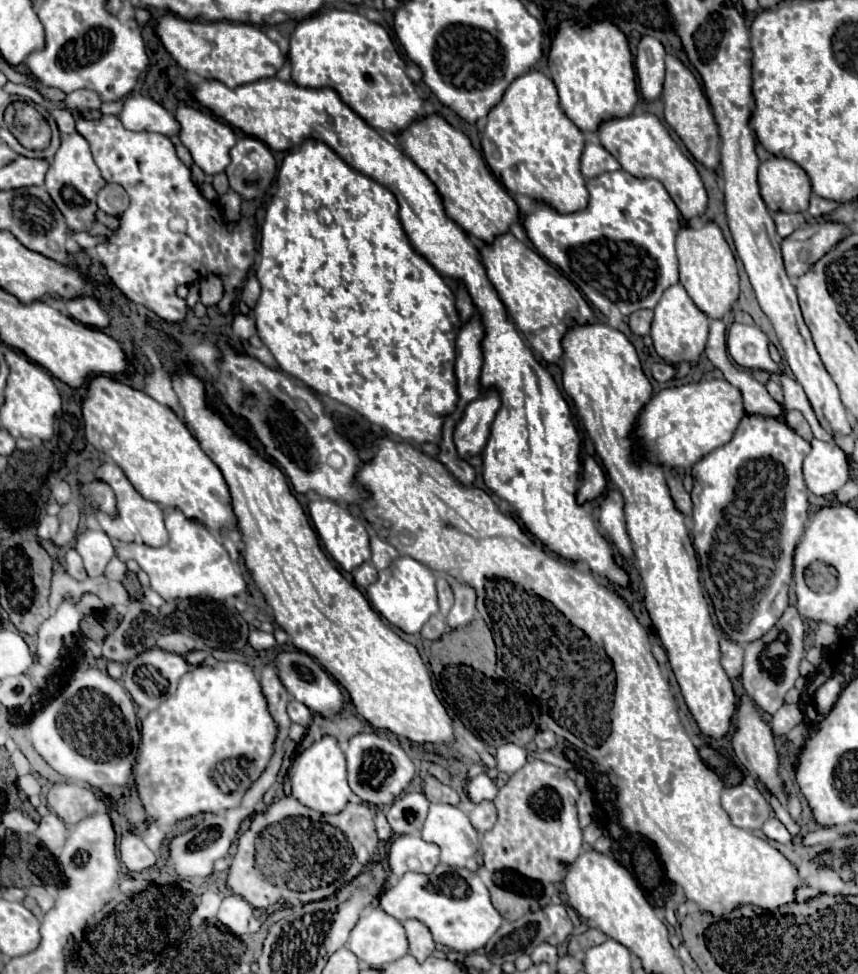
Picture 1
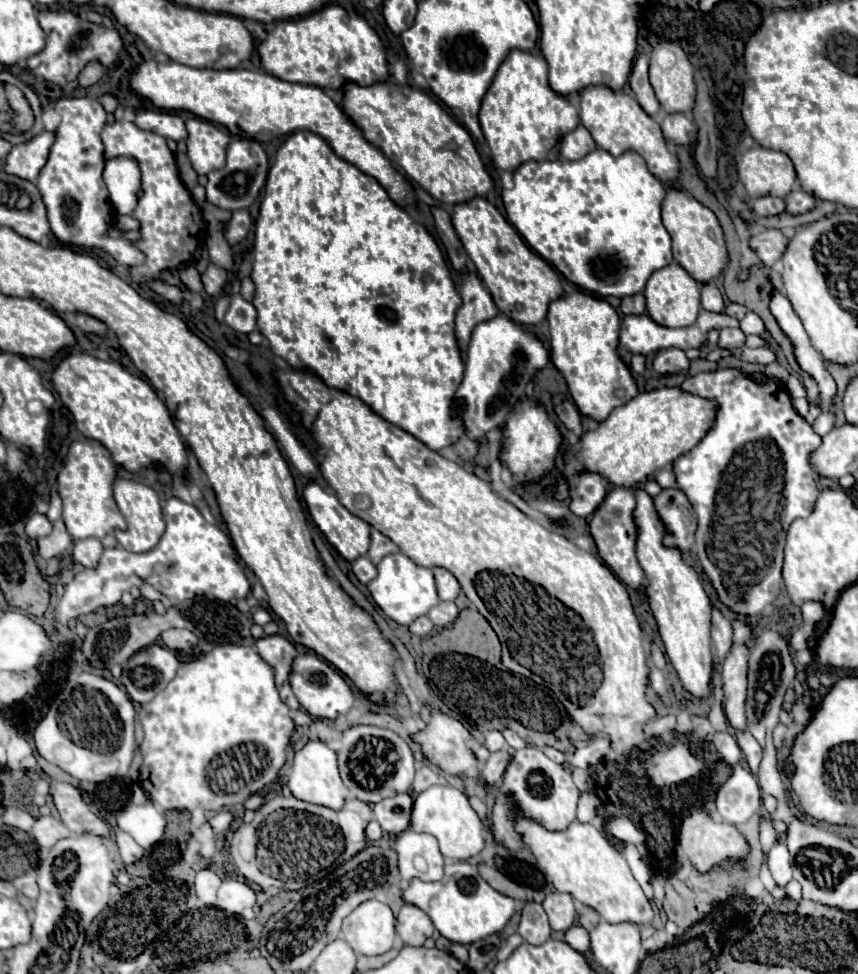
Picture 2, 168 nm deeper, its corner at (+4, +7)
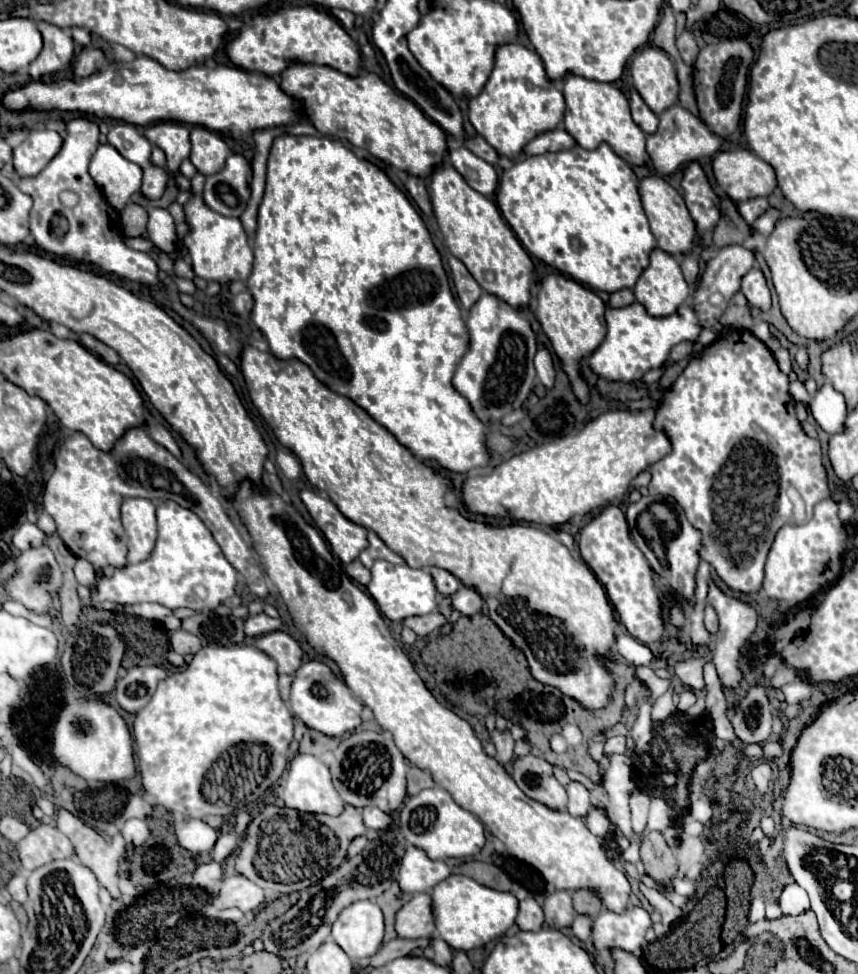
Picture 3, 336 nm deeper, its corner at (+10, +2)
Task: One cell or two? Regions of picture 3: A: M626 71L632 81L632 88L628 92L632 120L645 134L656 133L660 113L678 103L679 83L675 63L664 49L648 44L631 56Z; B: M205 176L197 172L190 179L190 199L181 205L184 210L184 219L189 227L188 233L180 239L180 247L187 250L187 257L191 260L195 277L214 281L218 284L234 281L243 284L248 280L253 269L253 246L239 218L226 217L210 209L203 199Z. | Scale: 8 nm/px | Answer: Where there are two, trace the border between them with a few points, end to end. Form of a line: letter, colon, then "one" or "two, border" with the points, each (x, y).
A: two, border (632, 88), (644, 102), (658, 116)
B: one

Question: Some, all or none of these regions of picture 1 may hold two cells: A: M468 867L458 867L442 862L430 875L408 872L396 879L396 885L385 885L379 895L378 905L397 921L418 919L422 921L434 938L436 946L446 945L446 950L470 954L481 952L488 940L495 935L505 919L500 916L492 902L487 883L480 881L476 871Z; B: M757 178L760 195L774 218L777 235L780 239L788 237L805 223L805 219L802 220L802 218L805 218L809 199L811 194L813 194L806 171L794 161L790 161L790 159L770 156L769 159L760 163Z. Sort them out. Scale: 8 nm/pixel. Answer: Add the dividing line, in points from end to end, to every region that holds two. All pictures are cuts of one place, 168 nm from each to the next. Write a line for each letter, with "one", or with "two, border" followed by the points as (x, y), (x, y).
A: one
B: two, border (772, 214), (776, 210), (797, 211), (804, 214)

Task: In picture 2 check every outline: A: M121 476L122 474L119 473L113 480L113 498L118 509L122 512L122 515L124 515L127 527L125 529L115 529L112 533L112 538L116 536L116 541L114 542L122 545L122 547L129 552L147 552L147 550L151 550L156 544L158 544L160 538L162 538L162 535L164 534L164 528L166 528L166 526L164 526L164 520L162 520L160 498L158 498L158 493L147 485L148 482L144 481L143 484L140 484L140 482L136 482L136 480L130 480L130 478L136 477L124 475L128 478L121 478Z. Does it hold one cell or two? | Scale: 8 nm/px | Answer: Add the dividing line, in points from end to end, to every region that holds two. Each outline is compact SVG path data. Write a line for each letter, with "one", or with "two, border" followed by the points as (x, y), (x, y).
A: one

